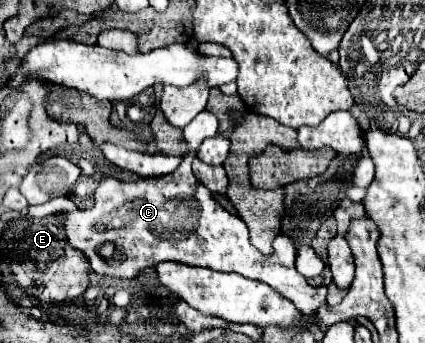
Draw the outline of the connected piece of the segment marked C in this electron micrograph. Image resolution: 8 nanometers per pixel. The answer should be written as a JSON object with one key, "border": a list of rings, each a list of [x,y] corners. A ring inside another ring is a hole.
{"border":[[[202,111],[184,127],[184,137],[186,137],[186,143],[188,143],[190,151],[184,155],[182,165],[174,173],[162,175],[162,177],[138,179],[134,183],[122,183],[122,181],[118,181],[114,177],[102,179],[98,183],[98,189],[96,189],[94,207],[64,213],[64,231],[66,231],[66,237],[68,237],[70,245],[74,249],[78,249],[80,253],[84,253],[84,257],[90,263],[90,269],[94,273],[100,273],[100,275],[112,275],[112,277],[120,277],[120,279],[134,279],[142,269],[154,267],[156,263],[162,263],[162,261],[176,261],[176,263],[184,263],[184,265],[210,267],[214,271],[234,271],[234,273],[240,273],[242,277],[264,281],[266,285],[270,285],[272,289],[276,289],[278,293],[288,297],[296,305],[298,311],[304,311],[304,315],[316,315],[316,307],[322,307],[326,303],[326,299],[328,299],[328,289],[324,285],[322,287],[308,285],[306,277],[302,277],[296,271],[296,267],[294,267],[294,259],[296,259],[294,243],[286,235],[278,235],[274,239],[274,253],[272,255],[262,255],[248,241],[248,229],[242,223],[242,219],[238,215],[228,213],[218,201],[214,201],[212,193],[194,177],[194,173],[190,169],[190,163],[192,163],[198,147],[202,145],[204,139],[214,137],[216,133],[218,133],[216,115],[212,115],[210,111]],[[104,243],[114,245],[112,257],[102,257],[98,253],[98,247],[104,245]]]}

